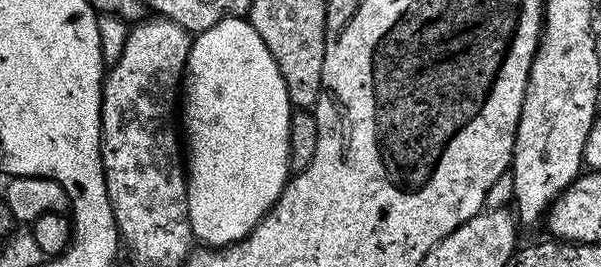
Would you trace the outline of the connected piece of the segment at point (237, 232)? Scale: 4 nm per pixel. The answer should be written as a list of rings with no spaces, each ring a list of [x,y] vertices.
[[[245,17],[226,18],[220,20],[212,28],[199,33],[191,41],[190,55],[186,61],[186,72],[184,75],[184,97],[180,102],[180,118],[186,121],[184,126],[184,169],[186,171],[186,203],[188,204],[188,220],[195,239],[199,243],[205,244],[210,248],[221,248],[231,246],[234,242],[246,238],[248,232],[274,207],[274,201],[280,196],[280,192],[286,187],[290,168],[290,145],[288,144],[288,132],[290,131],[290,116],[292,107],[290,97],[284,88],[284,80],[276,68],[276,60],[272,60],[272,52],[260,40],[256,28],[252,28]]]

